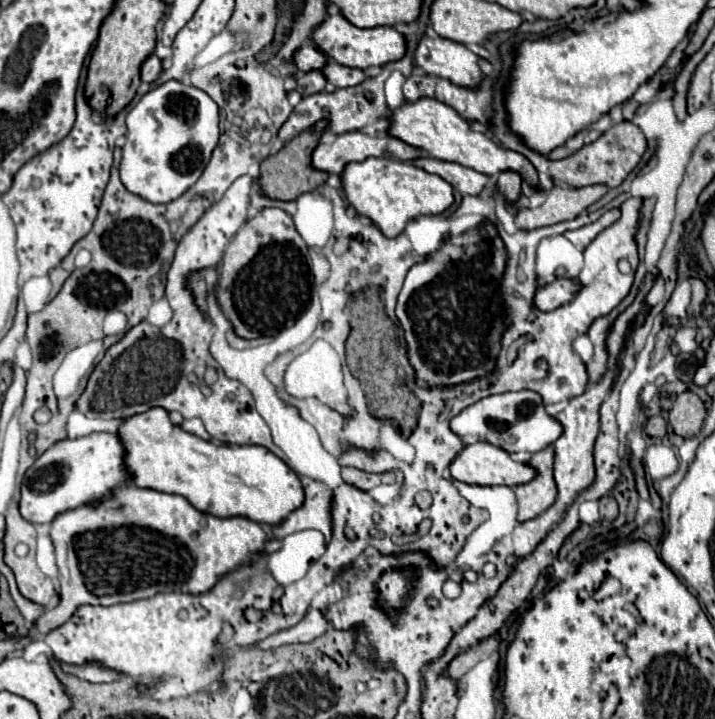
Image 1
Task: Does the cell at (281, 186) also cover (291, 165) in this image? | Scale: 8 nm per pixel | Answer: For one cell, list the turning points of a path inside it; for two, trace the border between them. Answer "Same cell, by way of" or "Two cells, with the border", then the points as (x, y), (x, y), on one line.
Same cell, by way of (285, 176)

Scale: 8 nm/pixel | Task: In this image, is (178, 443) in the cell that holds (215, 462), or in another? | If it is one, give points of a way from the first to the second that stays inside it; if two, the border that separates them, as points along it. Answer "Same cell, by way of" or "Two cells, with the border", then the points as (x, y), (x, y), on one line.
Same cell, by way of (207, 463)

